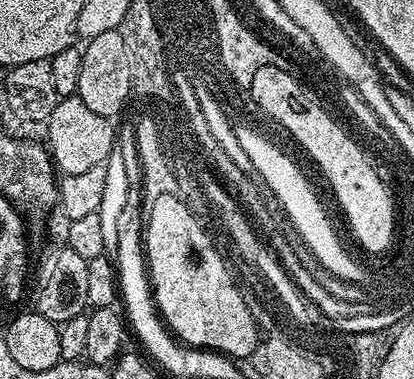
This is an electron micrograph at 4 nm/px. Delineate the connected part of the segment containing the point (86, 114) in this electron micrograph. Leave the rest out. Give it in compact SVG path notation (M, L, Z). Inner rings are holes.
M77 94L61 98L46 121L46 146L55 170L61 176L81 175L95 167L105 166L109 153L118 143L117 128L112 128L110 120L108 115L94 113L94 109L90 109L90 105L86 105L86 101L82 101Z

